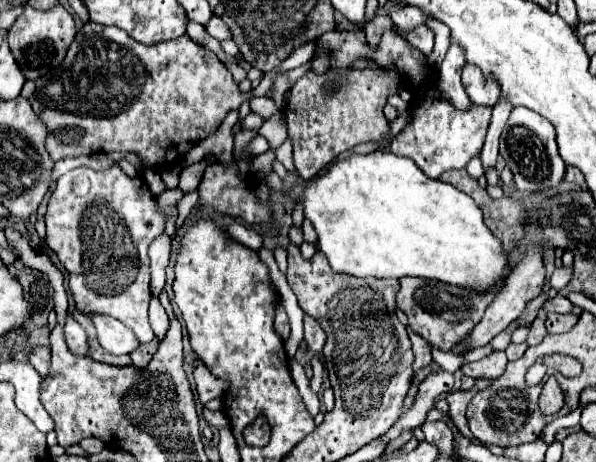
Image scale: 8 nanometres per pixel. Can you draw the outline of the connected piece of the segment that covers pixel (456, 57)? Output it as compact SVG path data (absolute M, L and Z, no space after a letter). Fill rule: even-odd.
M452 42L448 52L446 52L446 58L440 66L436 90L432 90L432 94L444 94L450 102L454 102L454 106L458 110L466 110L472 104L468 94L464 92L464 86L462 86L462 80L460 80L464 64L466 64L464 48L460 44Z

